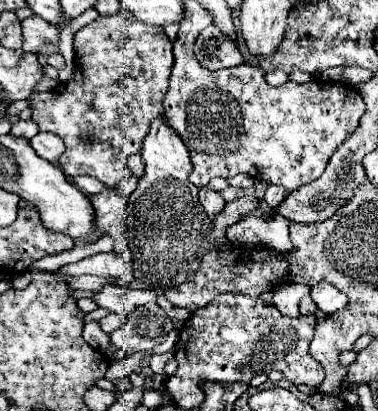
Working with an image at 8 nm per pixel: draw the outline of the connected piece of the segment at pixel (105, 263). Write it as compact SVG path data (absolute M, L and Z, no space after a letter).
M126 247L122 253L97 253L93 257L87 257L83 261L71 263L61 267L57 273L61 275L99 275L99 277L113 277L121 279L125 283L133 281L133 263L131 263L131 251Z

